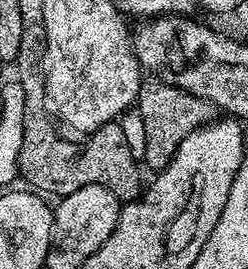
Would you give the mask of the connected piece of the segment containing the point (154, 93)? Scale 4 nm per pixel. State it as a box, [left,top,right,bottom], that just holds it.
[135,77,219,173]

